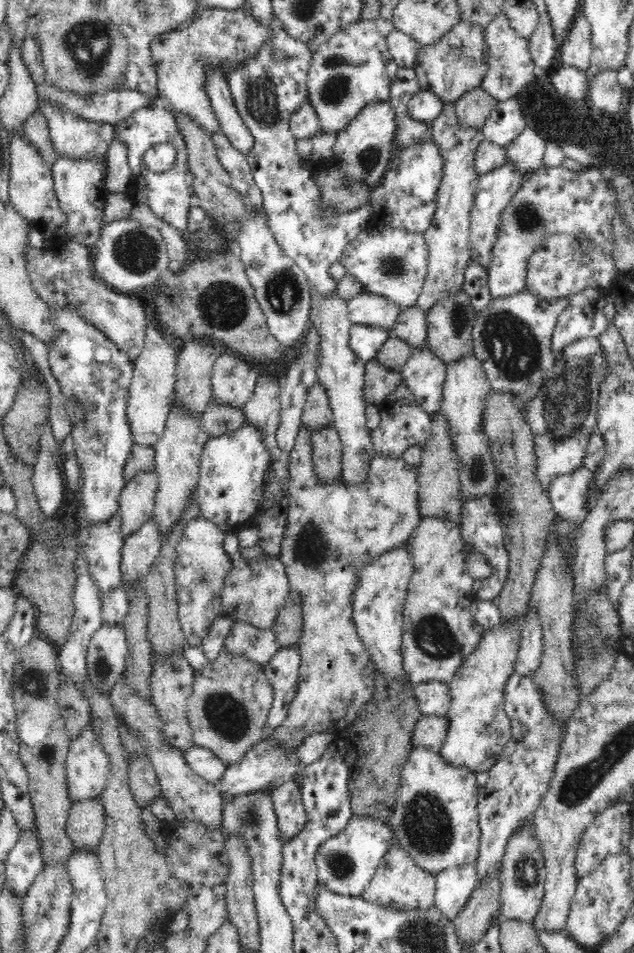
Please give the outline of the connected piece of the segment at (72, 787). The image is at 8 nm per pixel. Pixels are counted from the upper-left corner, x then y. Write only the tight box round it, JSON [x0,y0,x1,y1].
[66,723,109,804]

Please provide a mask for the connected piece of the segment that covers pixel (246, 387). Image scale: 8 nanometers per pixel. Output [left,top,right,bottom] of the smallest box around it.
[211,352,258,408]

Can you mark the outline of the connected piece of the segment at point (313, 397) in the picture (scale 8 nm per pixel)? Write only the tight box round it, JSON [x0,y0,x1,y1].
[301,380,333,432]

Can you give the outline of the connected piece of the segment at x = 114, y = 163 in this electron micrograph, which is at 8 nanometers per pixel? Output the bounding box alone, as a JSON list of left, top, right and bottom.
[107,135,132,193]

